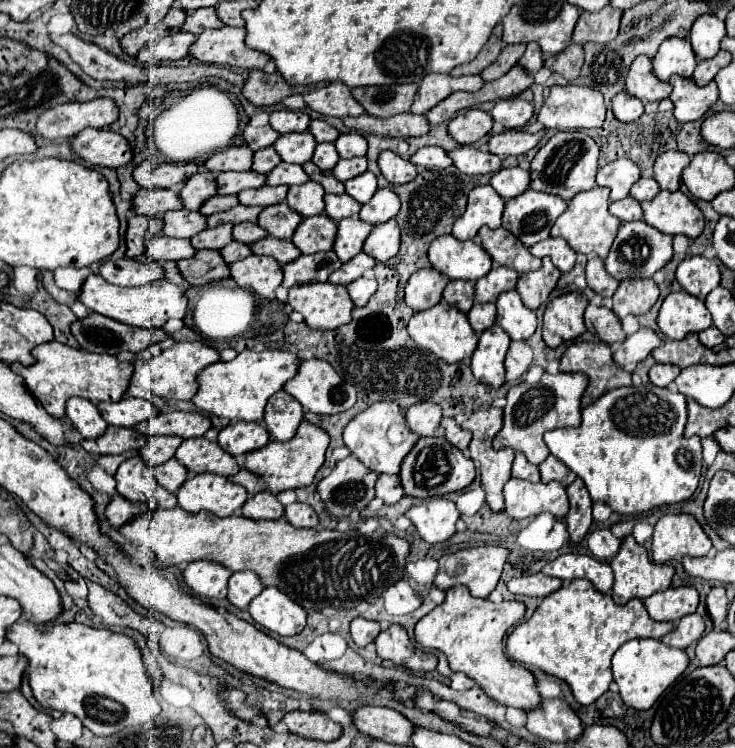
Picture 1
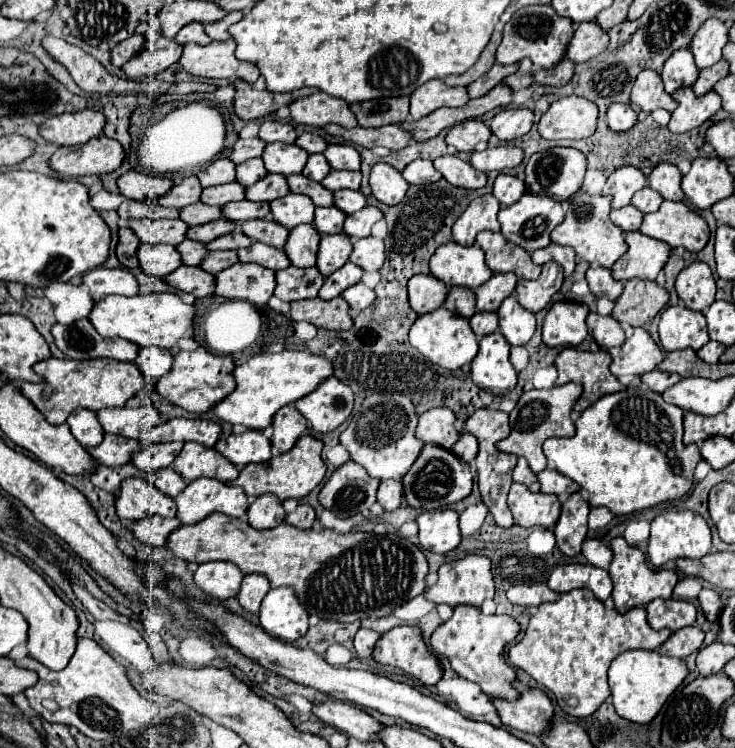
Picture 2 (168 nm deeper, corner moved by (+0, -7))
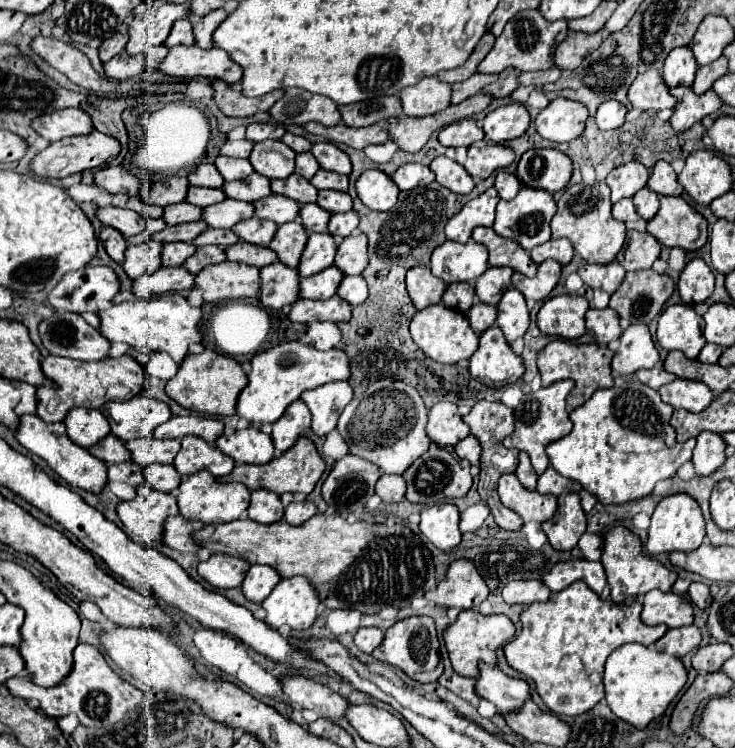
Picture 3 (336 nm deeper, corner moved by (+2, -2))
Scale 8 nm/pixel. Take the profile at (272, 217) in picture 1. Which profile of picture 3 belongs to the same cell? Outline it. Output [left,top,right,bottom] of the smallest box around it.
[232,218,278,246]

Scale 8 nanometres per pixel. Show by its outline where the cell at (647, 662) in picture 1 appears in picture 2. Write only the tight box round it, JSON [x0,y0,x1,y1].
[608,649,688,723]

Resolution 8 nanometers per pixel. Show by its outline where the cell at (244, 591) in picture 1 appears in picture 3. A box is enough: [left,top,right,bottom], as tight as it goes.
[242,564,280,602]

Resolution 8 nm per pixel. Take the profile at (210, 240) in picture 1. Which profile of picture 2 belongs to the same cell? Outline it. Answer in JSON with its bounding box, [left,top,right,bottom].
[176,239,208,265]

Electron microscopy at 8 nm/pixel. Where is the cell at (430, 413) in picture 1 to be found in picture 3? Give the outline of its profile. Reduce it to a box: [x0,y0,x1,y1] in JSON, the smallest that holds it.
[426,402,470,446]

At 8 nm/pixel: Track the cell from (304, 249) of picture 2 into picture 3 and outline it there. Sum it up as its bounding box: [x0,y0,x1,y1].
[270,220,308,268]

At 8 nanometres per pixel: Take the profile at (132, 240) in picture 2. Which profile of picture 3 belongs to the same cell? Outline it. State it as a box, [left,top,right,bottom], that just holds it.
[100,226,126,262]

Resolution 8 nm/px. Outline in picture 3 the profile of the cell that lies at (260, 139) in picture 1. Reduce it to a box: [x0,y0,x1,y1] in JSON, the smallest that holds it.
[220,140,252,158]

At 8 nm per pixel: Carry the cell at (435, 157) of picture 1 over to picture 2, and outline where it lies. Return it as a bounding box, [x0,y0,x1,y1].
[402,159,442,185]

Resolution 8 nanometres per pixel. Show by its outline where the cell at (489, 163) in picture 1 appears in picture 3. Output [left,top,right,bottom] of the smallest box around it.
[430,156,474,194]

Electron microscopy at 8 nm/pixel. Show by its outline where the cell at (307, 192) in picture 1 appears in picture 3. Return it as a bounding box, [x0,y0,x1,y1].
[252,194,300,224]

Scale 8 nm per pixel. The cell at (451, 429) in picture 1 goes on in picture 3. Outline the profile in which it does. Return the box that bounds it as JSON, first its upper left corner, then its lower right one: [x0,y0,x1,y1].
[456,434,482,464]

